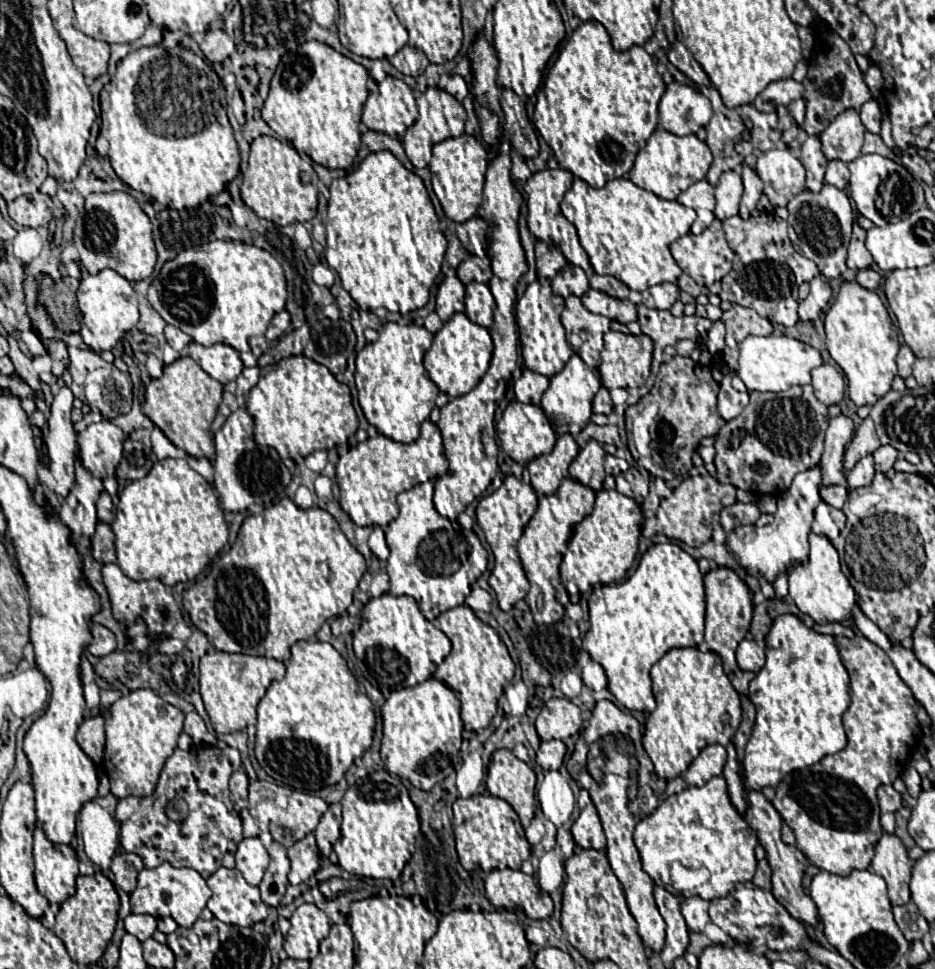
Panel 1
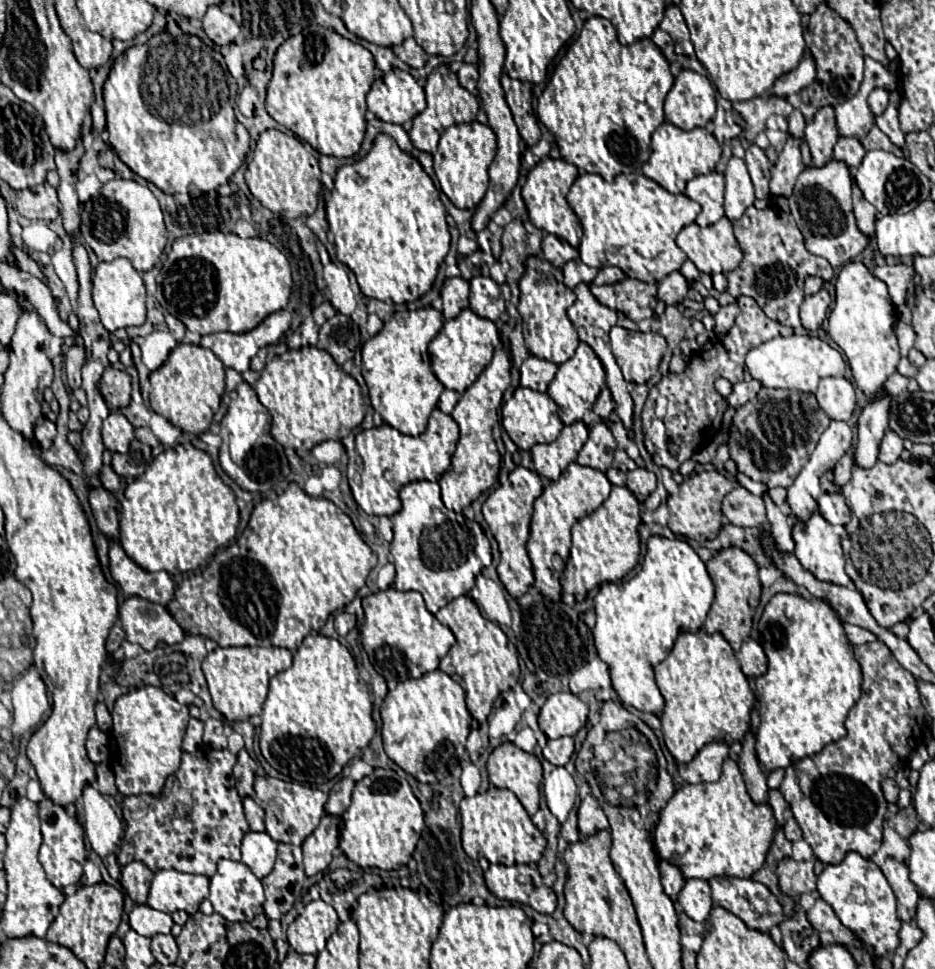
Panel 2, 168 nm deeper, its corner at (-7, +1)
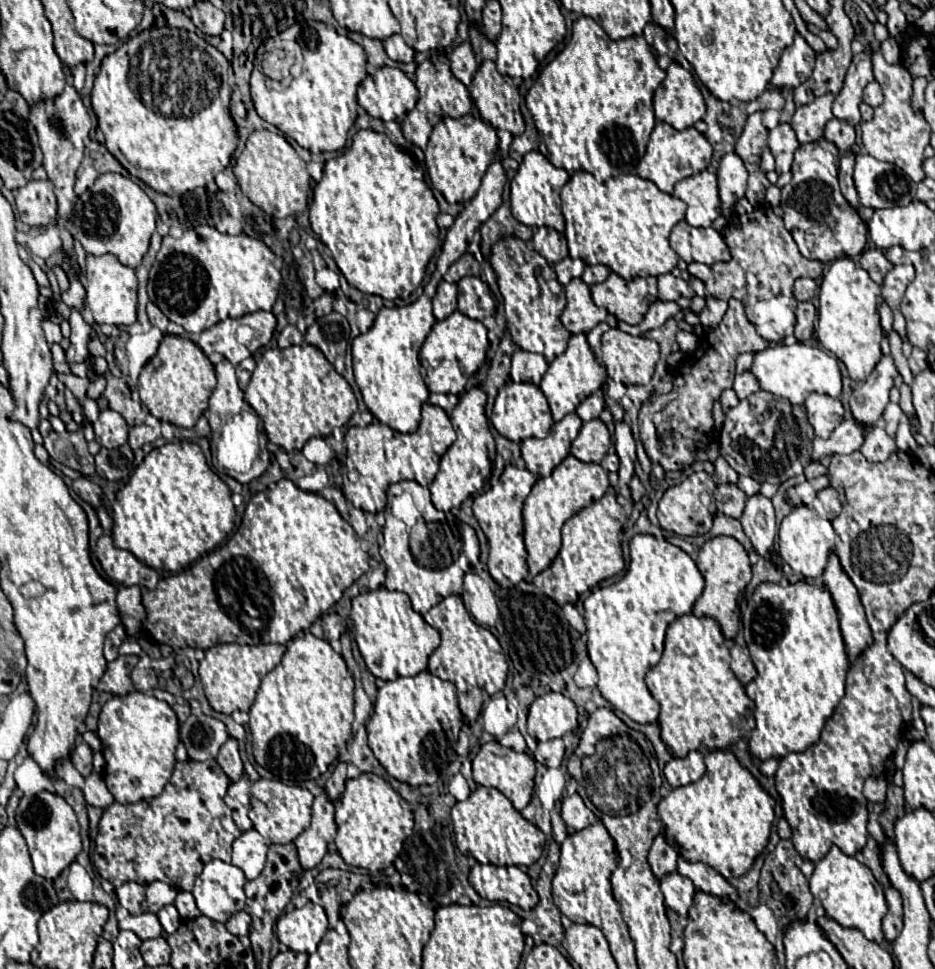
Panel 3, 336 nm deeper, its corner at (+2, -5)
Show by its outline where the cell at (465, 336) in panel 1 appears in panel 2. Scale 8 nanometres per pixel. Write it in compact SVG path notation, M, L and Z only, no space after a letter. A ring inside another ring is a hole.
M466 308L456 318L446 320L442 330L430 342L428 352L432 360L432 370L436 378L444 384L444 388L462 394L466 388L470 388L470 384L474 384L474 380L482 374L486 364L490 364L498 342L500 342L500 336L498 336L496 324L476 316L470 308Z

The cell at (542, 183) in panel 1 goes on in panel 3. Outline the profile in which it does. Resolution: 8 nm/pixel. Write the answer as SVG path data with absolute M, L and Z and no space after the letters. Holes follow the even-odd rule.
M533 150L527 152L523 156L523 162L515 174L515 178L511 180L511 212L513 216L531 228L539 228L539 226L551 226L557 232L565 230L565 220L561 214L561 200L559 200L559 192L563 188L563 184L569 180L567 170L555 168L541 152Z

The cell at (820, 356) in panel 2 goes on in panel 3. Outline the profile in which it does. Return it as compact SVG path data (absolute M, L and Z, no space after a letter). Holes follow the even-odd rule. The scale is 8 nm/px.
M795 342L791 346L769 346L755 354L751 372L757 376L763 390L787 398L791 404L803 404L811 392L841 398L841 372L837 358L821 348Z

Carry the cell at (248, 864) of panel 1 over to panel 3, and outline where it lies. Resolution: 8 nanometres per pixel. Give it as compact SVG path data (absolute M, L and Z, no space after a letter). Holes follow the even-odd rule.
M247 830L233 842L233 864L245 872L247 880L253 880L265 866L267 850L265 838L257 830Z

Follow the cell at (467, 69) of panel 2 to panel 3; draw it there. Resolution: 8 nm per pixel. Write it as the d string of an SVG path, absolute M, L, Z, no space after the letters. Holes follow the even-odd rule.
M463 42L459 46L455 46L453 56L451 56L451 70L453 74L467 86L477 70L477 58L471 50L471 42Z

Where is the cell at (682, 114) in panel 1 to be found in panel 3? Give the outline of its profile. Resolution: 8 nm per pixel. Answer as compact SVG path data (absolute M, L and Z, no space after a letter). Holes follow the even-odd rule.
M671 62L665 80L653 94L655 118L671 124L677 130L693 126L705 114L703 94L689 70Z

